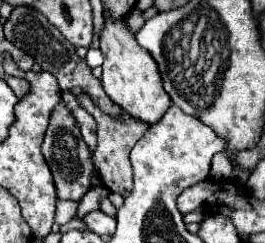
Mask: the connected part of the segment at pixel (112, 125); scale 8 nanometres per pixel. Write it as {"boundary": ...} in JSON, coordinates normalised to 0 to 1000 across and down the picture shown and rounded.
{"boundary":[[[294,387],[287,395],[302,436],[325,444],[325,461],[362,494],[370,510],[370,601],[362,601],[362,626],[355,626],[355,683],[370,691],[377,708],[377,733],[385,733],[385,757],[415,782],[415,790],[445,790],[460,807],[483,807],[491,782],[498,782],[498,675],[483,667],[483,634],[491,617],[506,609],[506,593],[536,568],[543,551],[543,527],[558,527],[551,502],[528,502],[513,486],[491,486],[491,469],[468,469],[468,494],[445,494],[445,486],[423,486],[392,461],[377,461],[347,412],[325,403],[325,387]]]}

